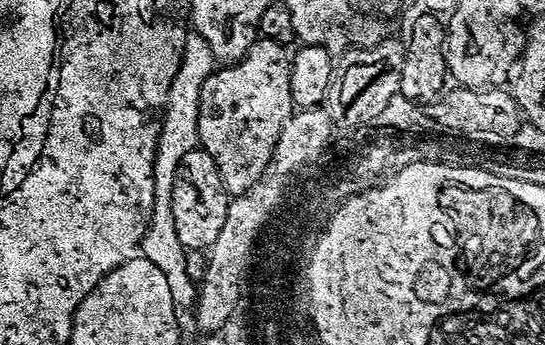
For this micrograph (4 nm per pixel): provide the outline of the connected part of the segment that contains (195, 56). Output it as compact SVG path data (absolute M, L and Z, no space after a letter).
M191 32L188 33L183 51L179 57L177 76L173 76L167 83L165 95L167 106L163 109L163 123L157 140L157 152L153 160L153 208L147 221L147 231L143 237L141 247L142 257L147 258L165 275L169 283L169 293L173 295L173 308L180 327L187 328L193 322L193 311L197 303L197 282L191 279L191 270L187 267L189 252L181 244L177 236L177 224L173 224L173 180L185 152L193 152L199 146L199 129L197 116L201 104L201 84L217 68L213 48L205 44L205 36Z

